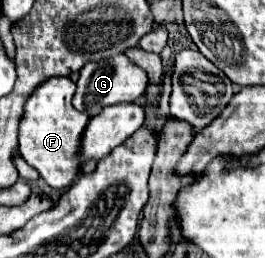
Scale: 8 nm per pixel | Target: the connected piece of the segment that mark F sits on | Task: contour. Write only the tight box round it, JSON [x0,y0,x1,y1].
[20,77,90,189]

